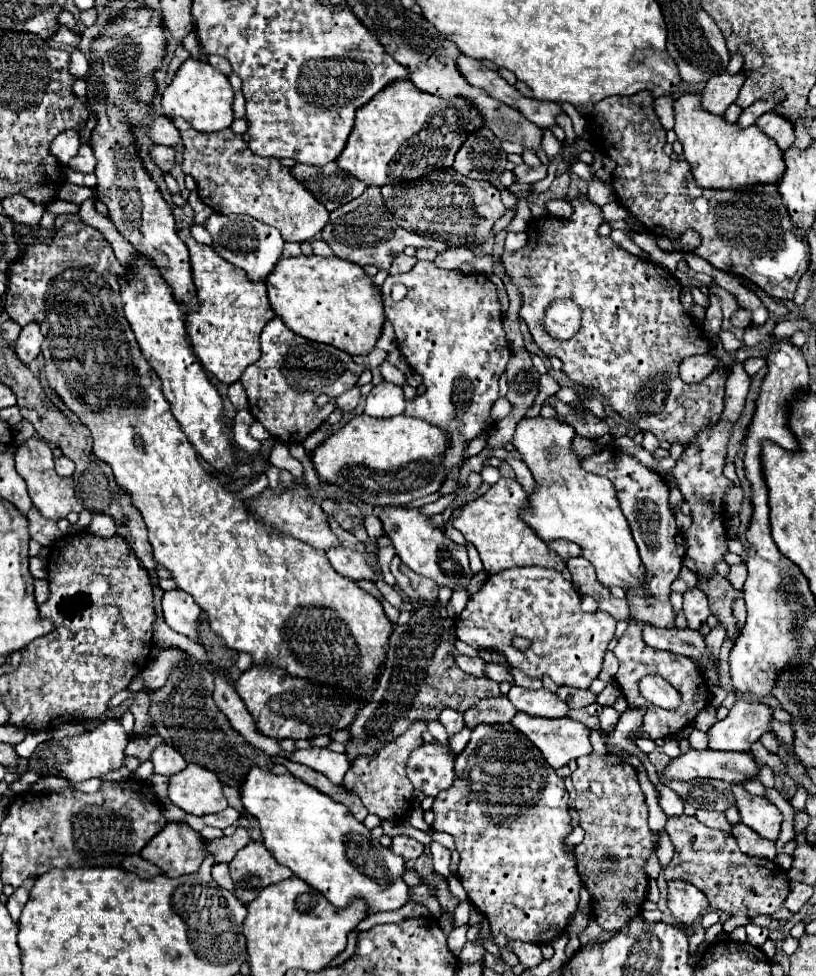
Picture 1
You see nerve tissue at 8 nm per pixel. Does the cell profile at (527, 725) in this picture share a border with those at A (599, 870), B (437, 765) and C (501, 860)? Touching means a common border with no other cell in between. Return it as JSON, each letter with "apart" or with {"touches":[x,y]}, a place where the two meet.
{"A":{"touches":[590,744]},"B":"apart","C":{"touches":[533,745]}}

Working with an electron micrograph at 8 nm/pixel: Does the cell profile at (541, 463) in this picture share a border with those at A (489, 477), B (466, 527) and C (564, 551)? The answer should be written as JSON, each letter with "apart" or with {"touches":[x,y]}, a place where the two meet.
{"A":"apart","B":{"touches":[527,522]},"C":{"touches":[569,541]}}

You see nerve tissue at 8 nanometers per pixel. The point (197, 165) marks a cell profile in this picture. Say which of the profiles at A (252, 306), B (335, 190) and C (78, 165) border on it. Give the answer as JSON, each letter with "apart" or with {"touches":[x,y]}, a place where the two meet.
{"A":"apart","B":{"touches":[308,190]},"C":"apart"}

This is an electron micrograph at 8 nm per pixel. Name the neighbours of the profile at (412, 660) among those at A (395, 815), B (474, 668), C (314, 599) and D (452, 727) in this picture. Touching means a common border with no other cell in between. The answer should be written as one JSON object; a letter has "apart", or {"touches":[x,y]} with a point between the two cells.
{"A":{"touches":[390,741]},"B":{"touches":[460,667]},"C":{"touches":[382,663]},"D":{"touches":[451,709]}}

